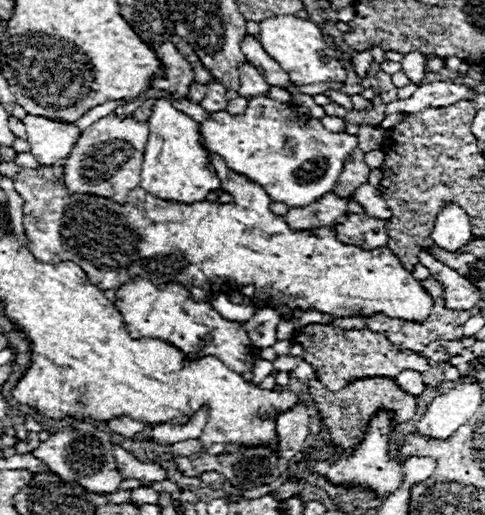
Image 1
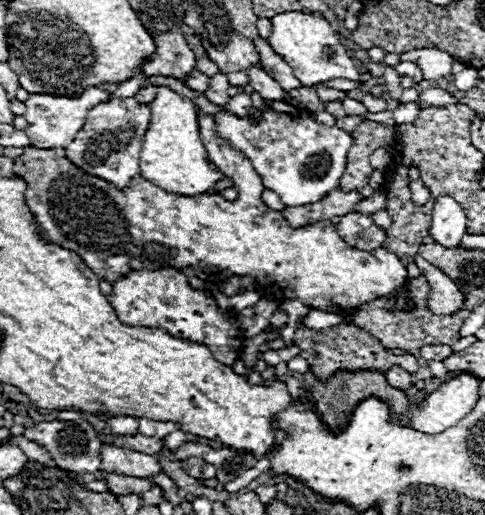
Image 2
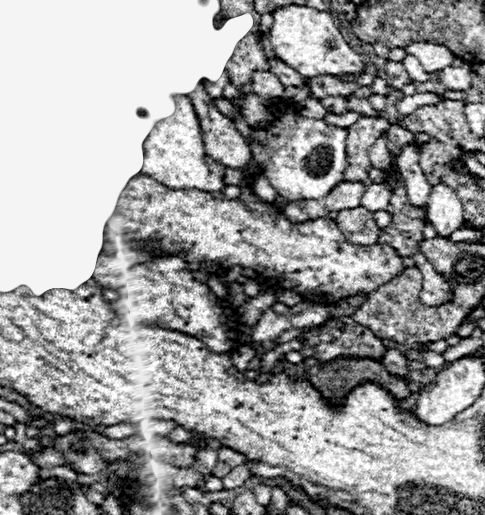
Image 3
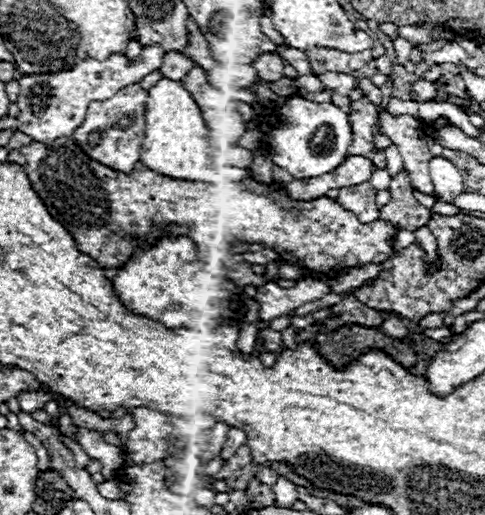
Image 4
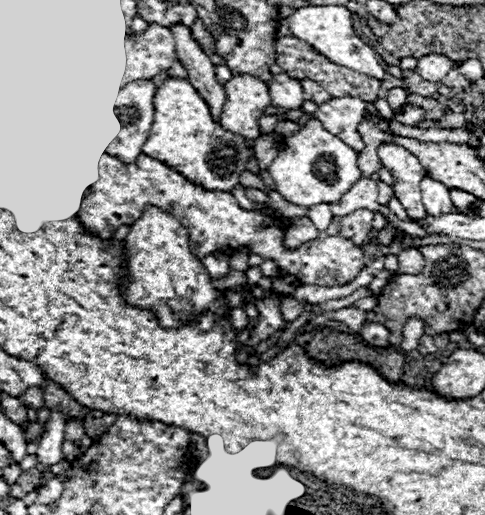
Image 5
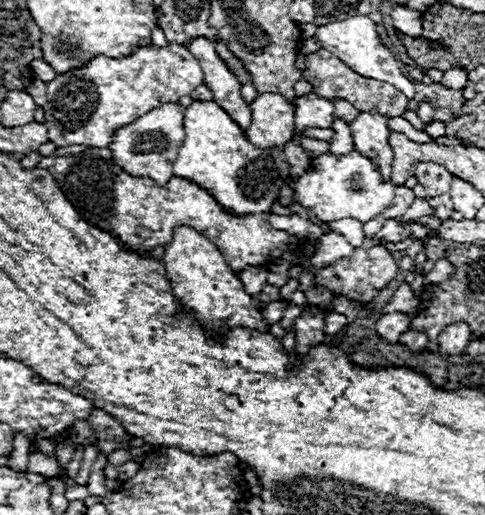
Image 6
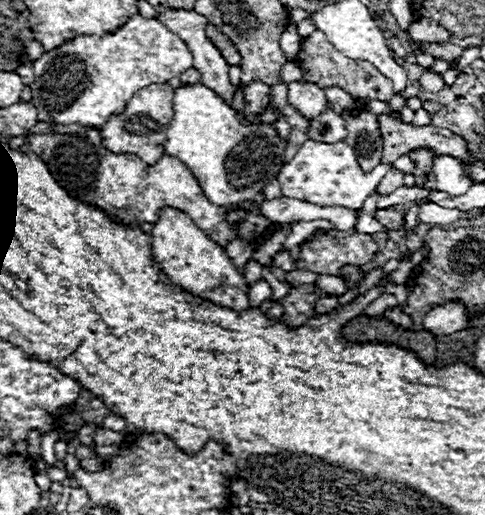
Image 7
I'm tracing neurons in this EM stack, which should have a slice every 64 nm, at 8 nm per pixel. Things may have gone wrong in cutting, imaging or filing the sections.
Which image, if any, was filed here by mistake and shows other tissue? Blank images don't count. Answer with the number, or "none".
none

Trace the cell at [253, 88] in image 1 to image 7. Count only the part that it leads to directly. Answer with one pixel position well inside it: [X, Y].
[310, 100]

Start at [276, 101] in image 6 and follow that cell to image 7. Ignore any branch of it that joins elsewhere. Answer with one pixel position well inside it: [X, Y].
[259, 95]

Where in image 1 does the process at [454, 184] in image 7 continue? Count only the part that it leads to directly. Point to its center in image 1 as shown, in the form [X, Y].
[451, 230]

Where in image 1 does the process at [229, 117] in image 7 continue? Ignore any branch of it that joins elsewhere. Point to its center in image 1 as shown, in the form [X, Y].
[175, 166]

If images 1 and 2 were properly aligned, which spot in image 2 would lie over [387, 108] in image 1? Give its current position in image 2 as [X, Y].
[390, 107]

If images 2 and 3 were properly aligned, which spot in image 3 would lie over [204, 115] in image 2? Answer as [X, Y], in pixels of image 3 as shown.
[202, 108]

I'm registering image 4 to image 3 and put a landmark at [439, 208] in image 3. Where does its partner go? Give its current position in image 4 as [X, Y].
[442, 182]

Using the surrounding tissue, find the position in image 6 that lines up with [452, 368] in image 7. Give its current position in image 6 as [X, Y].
[466, 385]

